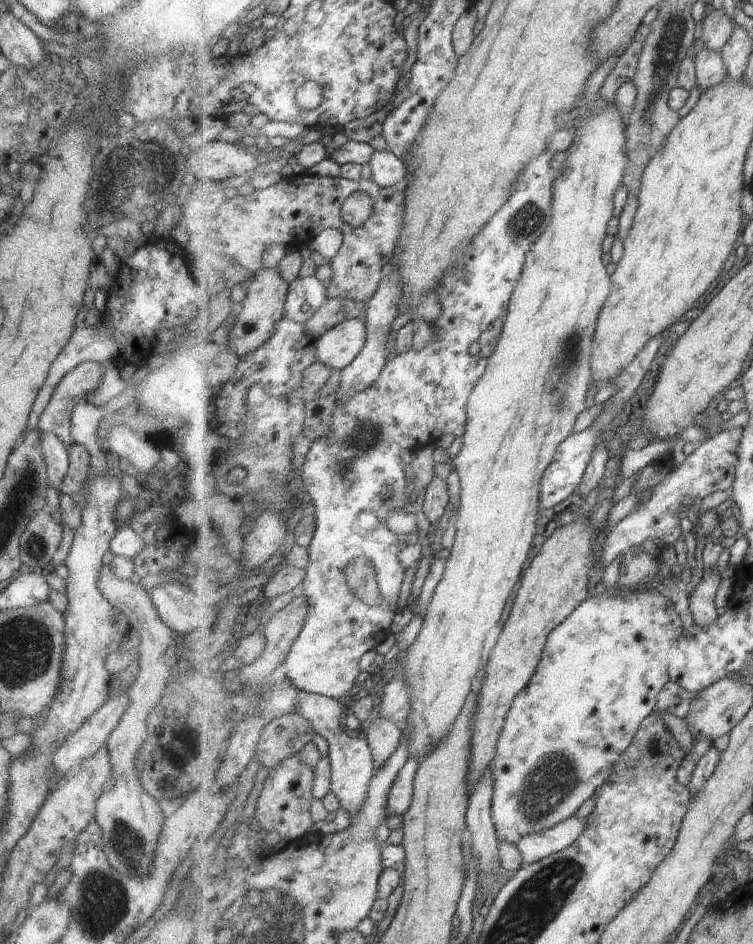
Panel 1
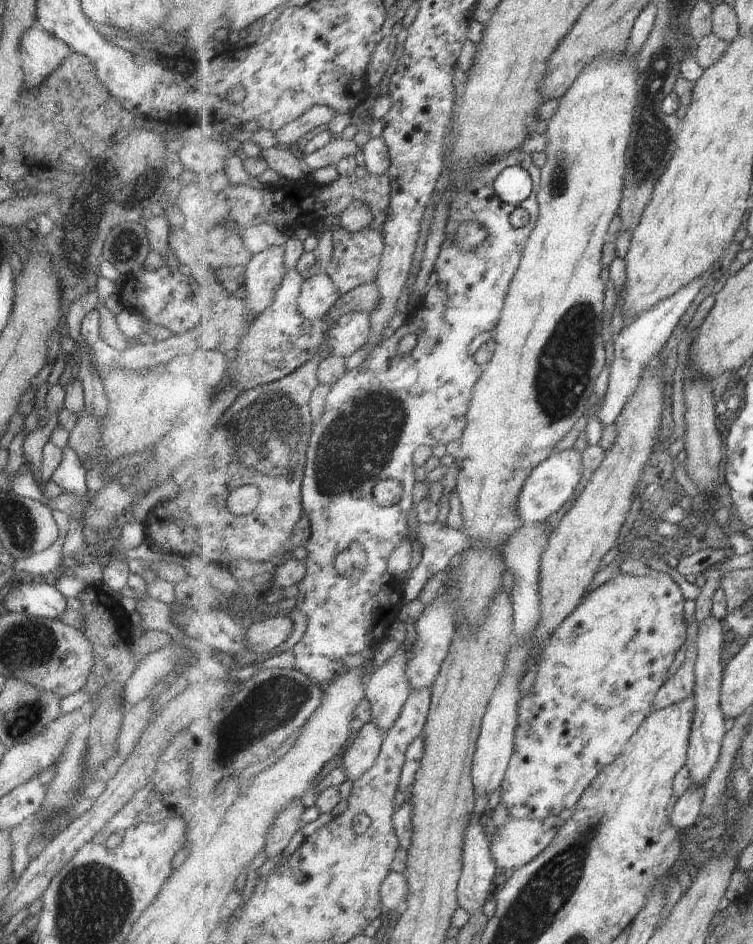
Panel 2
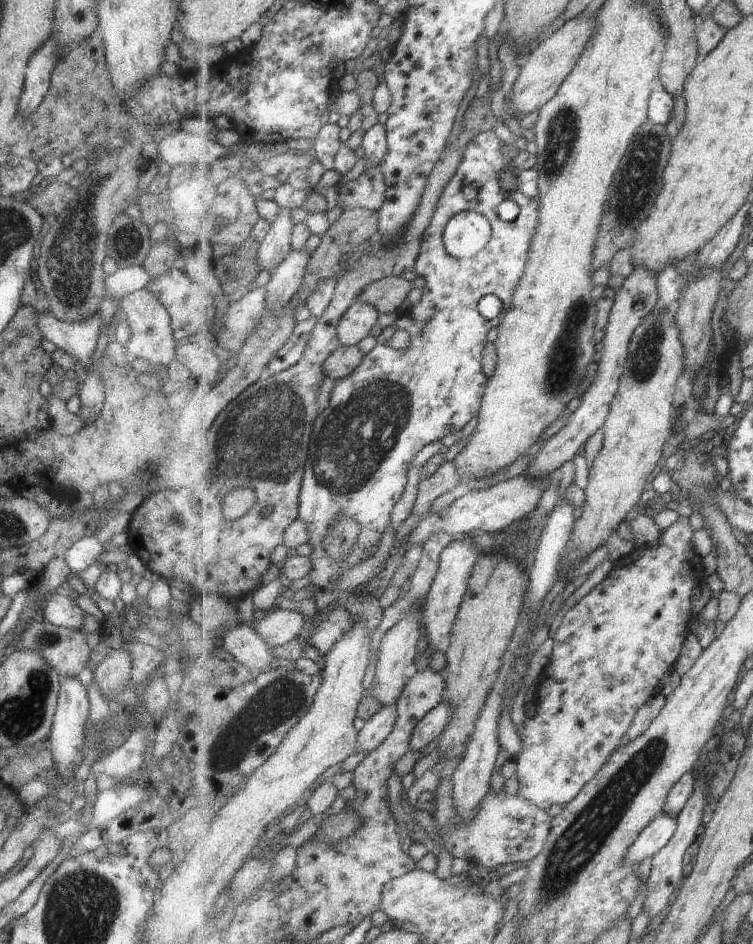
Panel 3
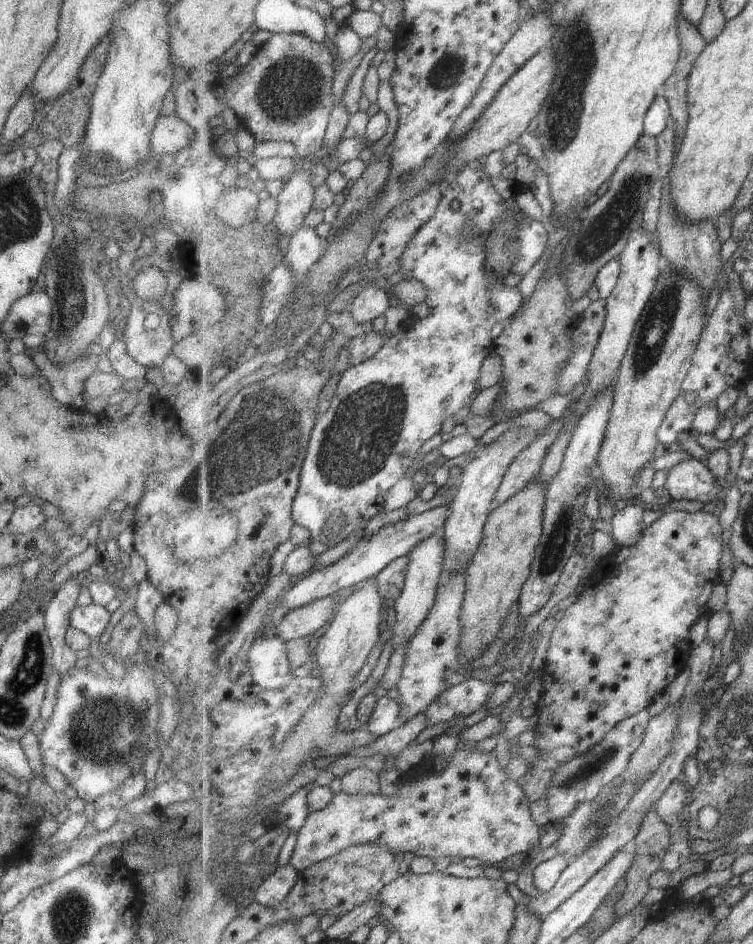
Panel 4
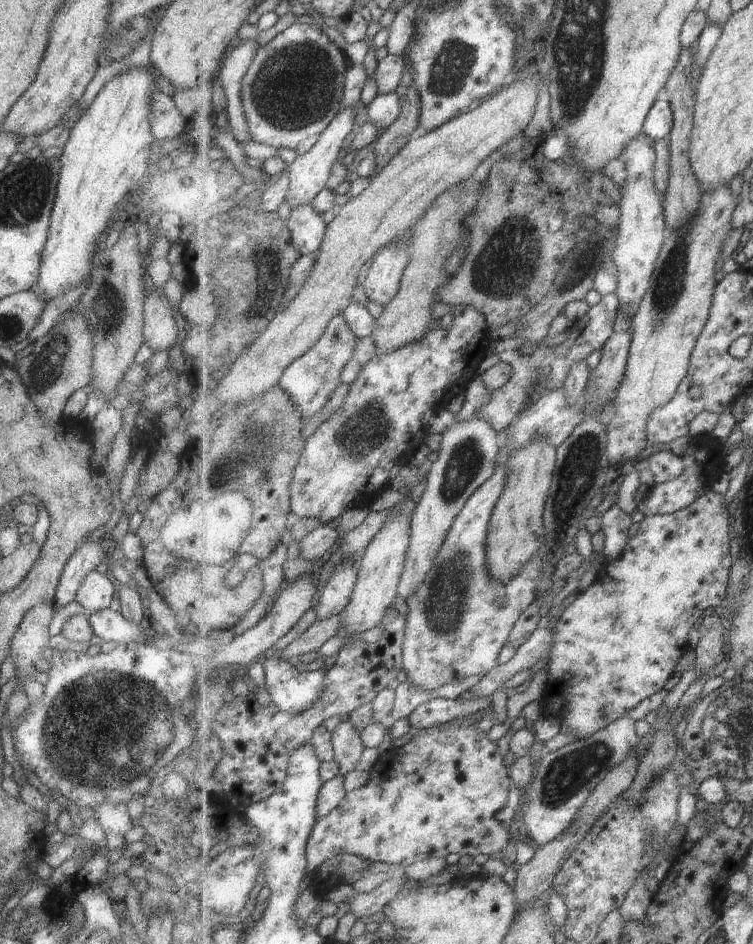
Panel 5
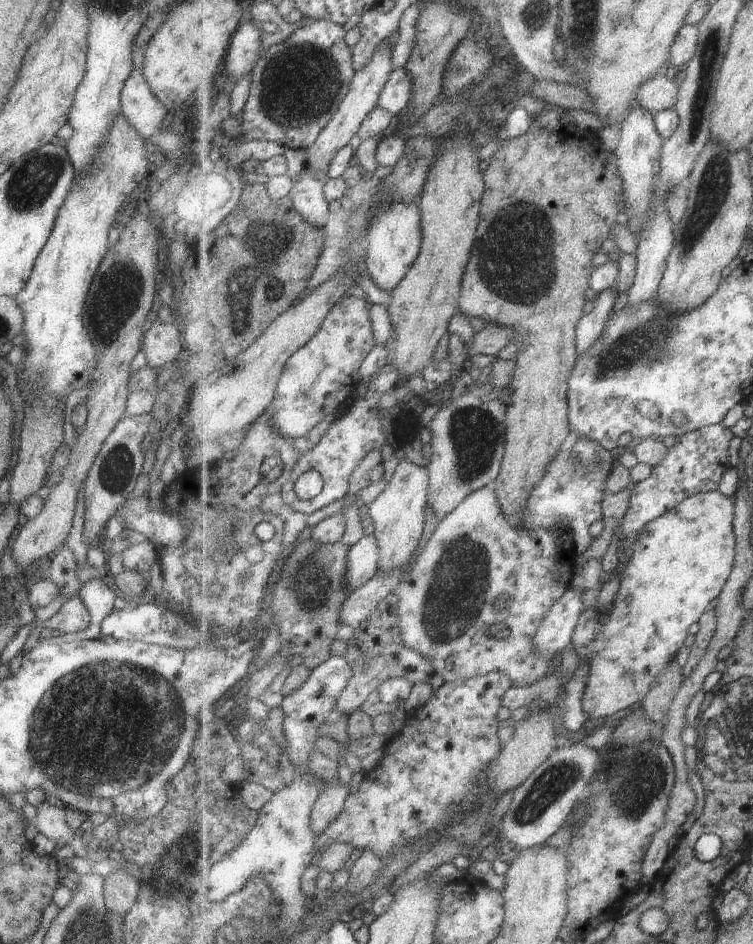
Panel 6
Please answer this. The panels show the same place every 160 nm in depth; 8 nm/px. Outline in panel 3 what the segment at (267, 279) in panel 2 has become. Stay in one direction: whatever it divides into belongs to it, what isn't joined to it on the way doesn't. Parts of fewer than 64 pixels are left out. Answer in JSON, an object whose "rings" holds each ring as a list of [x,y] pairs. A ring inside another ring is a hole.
{"rings":[[[281,208],[269,234],[261,242],[256,254],[260,270],[275,272],[276,268],[292,253],[292,234],[294,233],[291,209]]]}

